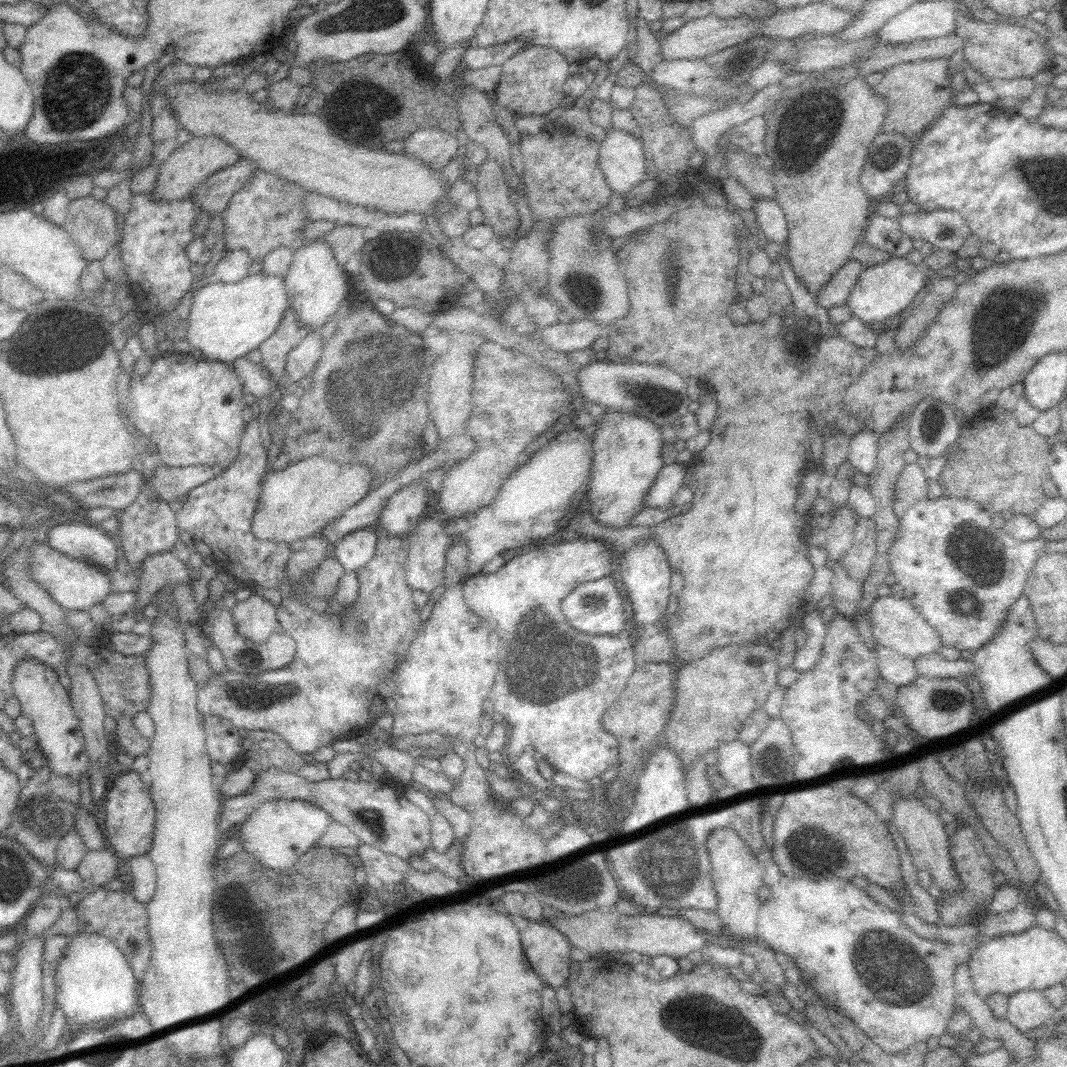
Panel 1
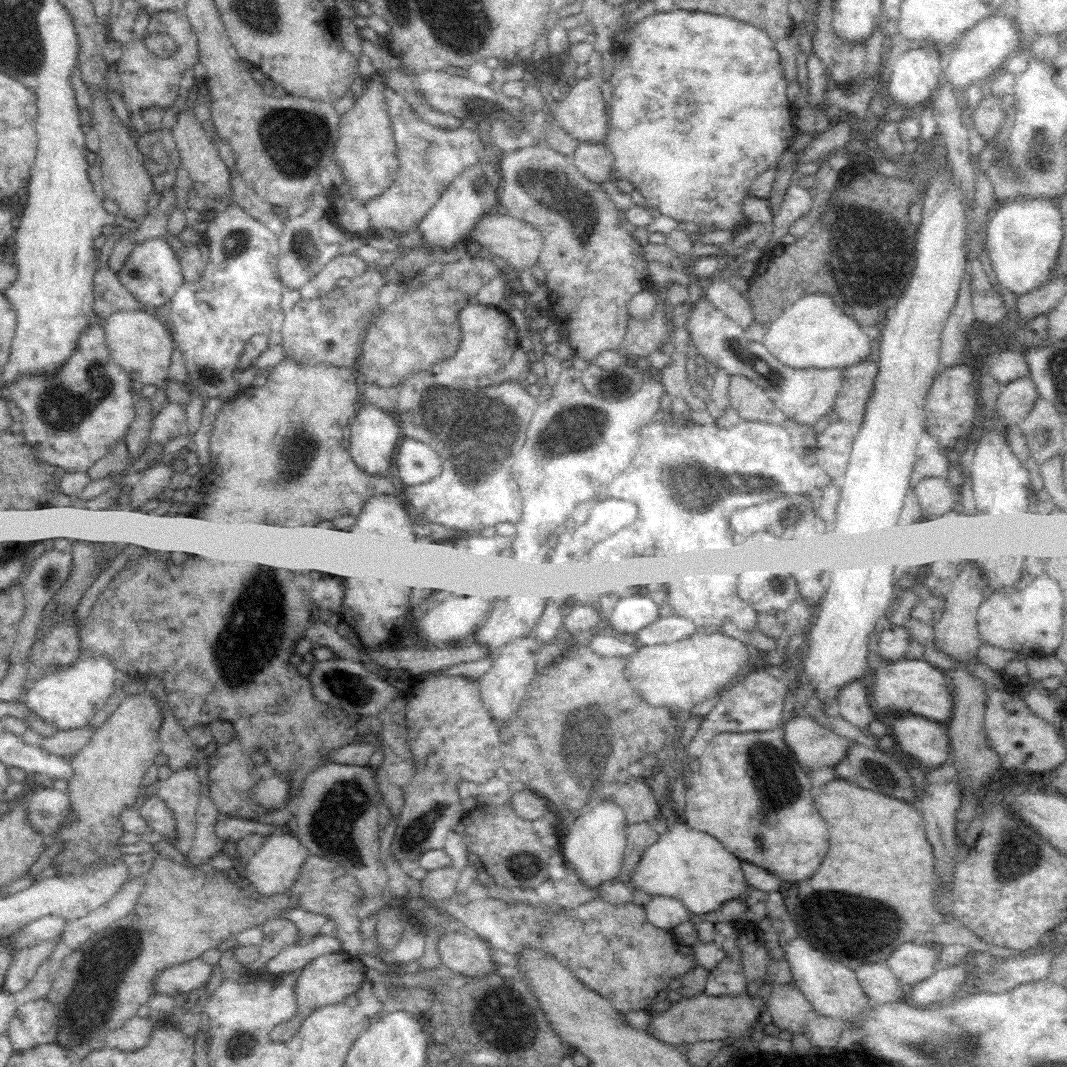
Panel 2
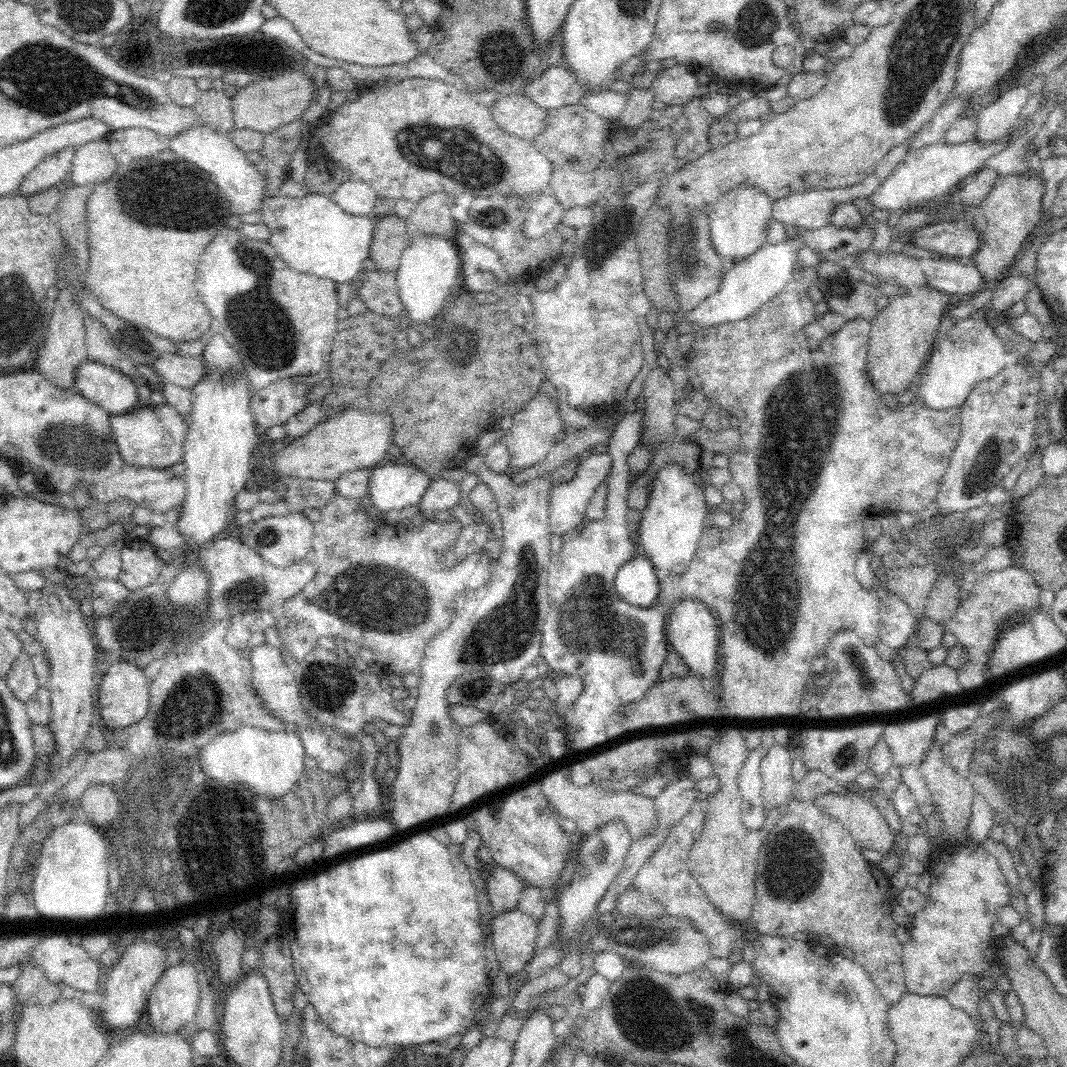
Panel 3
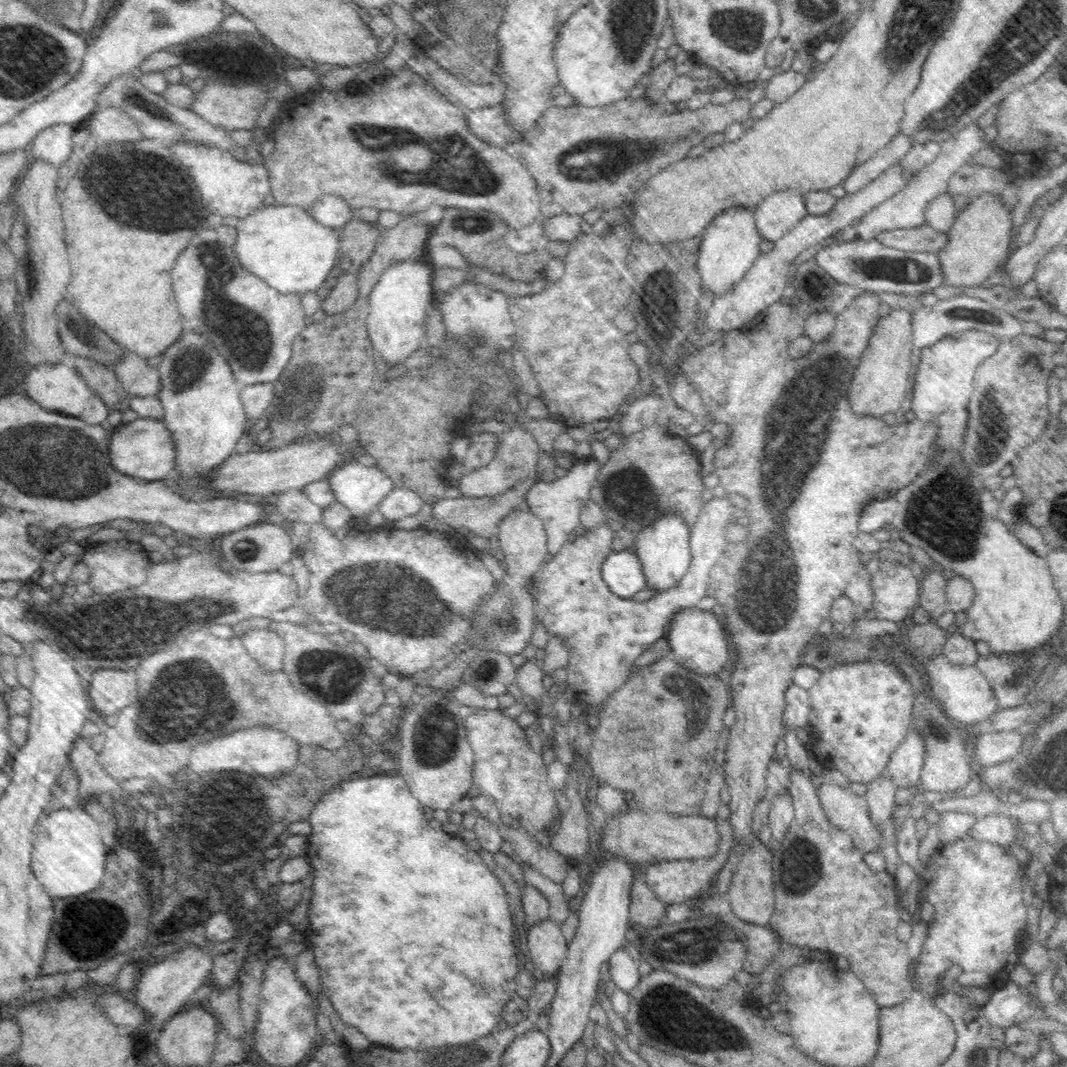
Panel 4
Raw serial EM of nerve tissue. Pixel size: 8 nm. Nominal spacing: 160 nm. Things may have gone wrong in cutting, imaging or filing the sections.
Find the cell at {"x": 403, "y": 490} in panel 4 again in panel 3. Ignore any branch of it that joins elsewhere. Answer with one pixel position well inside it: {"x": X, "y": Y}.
{"x": 444, "y": 494}

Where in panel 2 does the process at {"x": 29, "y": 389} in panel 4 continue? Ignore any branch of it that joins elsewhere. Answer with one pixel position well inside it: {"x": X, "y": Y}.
{"x": 927, "y": 740}

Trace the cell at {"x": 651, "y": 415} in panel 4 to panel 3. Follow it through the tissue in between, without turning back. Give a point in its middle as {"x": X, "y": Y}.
{"x": 590, "y": 632}

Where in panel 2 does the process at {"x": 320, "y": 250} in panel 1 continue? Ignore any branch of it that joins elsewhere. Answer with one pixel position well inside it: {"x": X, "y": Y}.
{"x": 593, "y": 847}

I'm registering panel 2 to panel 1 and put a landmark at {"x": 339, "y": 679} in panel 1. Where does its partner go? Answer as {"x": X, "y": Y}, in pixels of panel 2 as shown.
{"x": 688, "y": 484}

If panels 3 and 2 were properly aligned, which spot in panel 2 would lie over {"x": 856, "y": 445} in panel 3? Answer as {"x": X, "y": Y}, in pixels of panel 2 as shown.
{"x": 192, "y": 616}

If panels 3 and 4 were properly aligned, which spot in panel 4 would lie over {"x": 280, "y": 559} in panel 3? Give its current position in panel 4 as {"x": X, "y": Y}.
{"x": 265, "y": 559}

